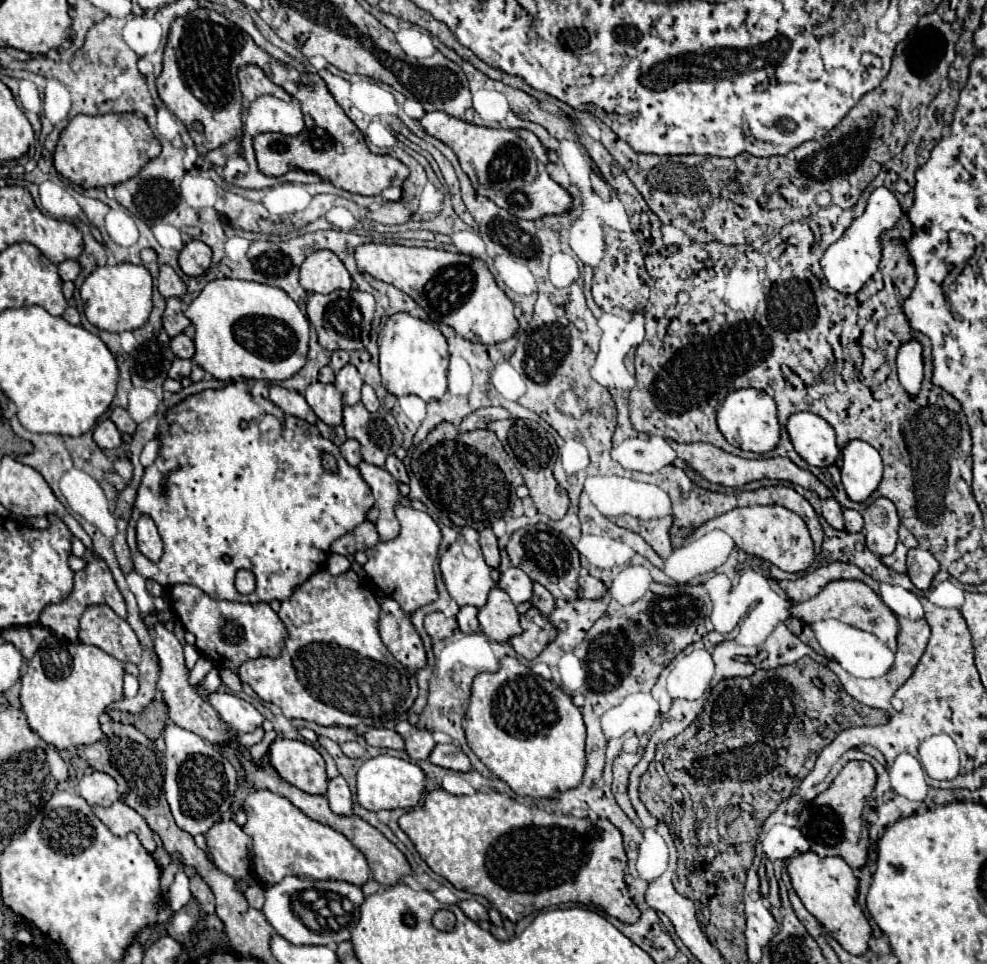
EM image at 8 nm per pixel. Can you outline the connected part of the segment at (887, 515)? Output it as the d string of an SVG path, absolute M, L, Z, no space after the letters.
M876 498L862 514L866 526L866 544L868 550L876 556L886 556L894 552L900 518L896 514L896 506L888 498Z

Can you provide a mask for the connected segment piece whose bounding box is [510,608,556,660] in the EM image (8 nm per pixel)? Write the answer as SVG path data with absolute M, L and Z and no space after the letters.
M530 608L526 614L520 616L520 626L522 634L510 638L510 644L526 660L536 658L556 638L554 626L544 620L536 608Z

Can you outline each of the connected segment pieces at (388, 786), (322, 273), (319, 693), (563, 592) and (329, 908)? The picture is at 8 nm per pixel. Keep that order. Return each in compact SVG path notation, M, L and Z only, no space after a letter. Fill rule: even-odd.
M388 754L376 756L366 760L358 770L358 782L356 782L356 798L358 804L366 810L378 812L378 810L396 810L396 808L414 808L424 792L424 772L420 766L408 760L400 760Z
M330 250L312 252L300 266L300 286L308 292L330 294L334 290L350 290L350 284L348 270Z
M326 570L316 572L280 606L278 616L288 630L280 656L248 660L240 666L238 676L242 682L250 684L262 700L276 704L286 718L300 718L320 726L340 724L348 728L380 726L388 720L396 720L414 704L418 686L414 672L402 666L382 644L378 634L378 612L378 600L360 584L352 570L340 576L332 576Z
M520 528L512 534L506 552L510 556L510 562L524 570L532 582L542 584L552 596L554 600L574 600L576 592L578 592L578 572L580 572L580 560L578 560L578 550L572 546L572 542L552 530L552 528L544 528L544 530L536 530L536 528Z
M286 876L282 882L266 888L264 916L288 942L296 946L336 946L350 938L350 930L358 924L360 904L364 902L364 894L358 886L348 882L318 882L318 880L302 880L296 876ZM314 888L320 890L322 896L316 902L306 904L302 900L302 892Z

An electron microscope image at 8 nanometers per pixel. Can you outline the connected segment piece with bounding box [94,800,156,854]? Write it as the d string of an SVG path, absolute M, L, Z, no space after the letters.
M114 802L108 810L102 806L94 808L94 814L108 826L108 830L114 836L126 836L128 832L134 832L140 840L140 844L152 854L156 850L154 844L154 832L150 830L150 826L144 822L144 818L134 812L132 808L128 808L124 802Z

